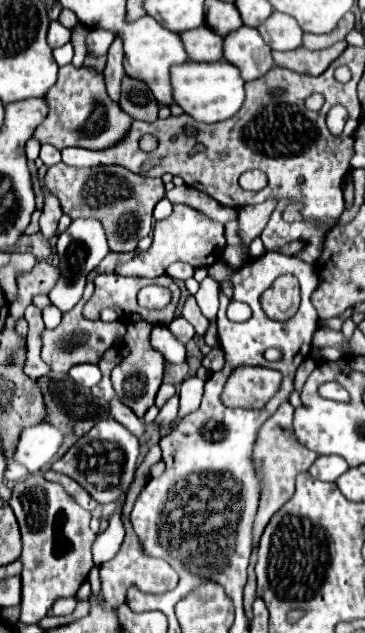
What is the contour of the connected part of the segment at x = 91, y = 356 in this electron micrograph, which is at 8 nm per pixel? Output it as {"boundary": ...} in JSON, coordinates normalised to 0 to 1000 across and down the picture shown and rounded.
{"boundary":[[[244,442],[233,452],[233,464],[227,464],[222,477],[200,490],[173,496],[173,506],[156,518],[145,518],[145,521],[123,518],[112,528],[112,540],[118,540],[112,566],[140,578],[145,588],[189,588],[195,578],[222,575],[222,572],[255,572],[260,575],[277,566],[277,559],[288,556],[288,550],[299,550],[310,543],[310,537],[321,537],[321,524],[332,524],[332,534],[348,524],[337,512],[288,512],[277,506],[249,509],[249,506],[233,506],[222,499],[227,480],[244,474],[249,464],[255,464],[255,445]]]}

